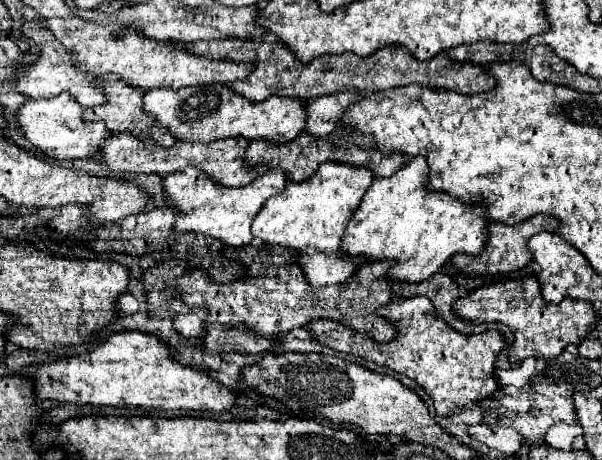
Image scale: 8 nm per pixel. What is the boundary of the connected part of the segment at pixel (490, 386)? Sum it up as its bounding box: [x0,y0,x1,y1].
[307,296,505,416]

